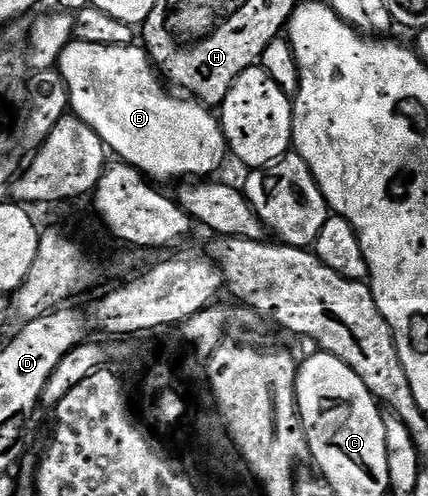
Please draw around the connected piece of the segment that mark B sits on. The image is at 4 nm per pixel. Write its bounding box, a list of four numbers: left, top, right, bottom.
[56,39,228,182]

